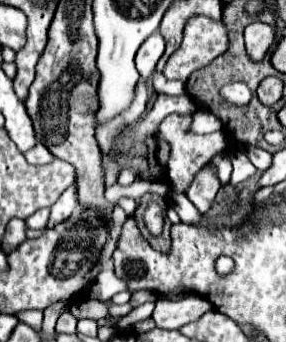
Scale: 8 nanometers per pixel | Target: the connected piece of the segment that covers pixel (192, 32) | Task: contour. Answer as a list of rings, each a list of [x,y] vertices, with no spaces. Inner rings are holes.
[[[193,16],[183,32],[181,46],[169,56],[163,76],[167,80],[187,80],[195,70],[209,66],[225,52],[227,28],[223,20]]]

